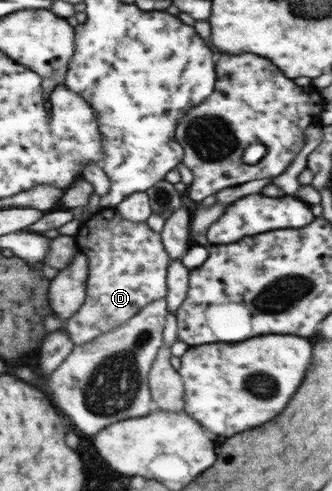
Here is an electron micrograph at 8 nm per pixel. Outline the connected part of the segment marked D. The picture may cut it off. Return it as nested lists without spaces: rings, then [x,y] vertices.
[[[103,207],[82,223],[76,237],[82,253],[91,259],[86,304],[68,320],[65,328],[76,347],[126,325],[148,305],[168,298],[172,256],[163,241],[163,233],[152,230],[148,222],[132,222],[118,208]]]

